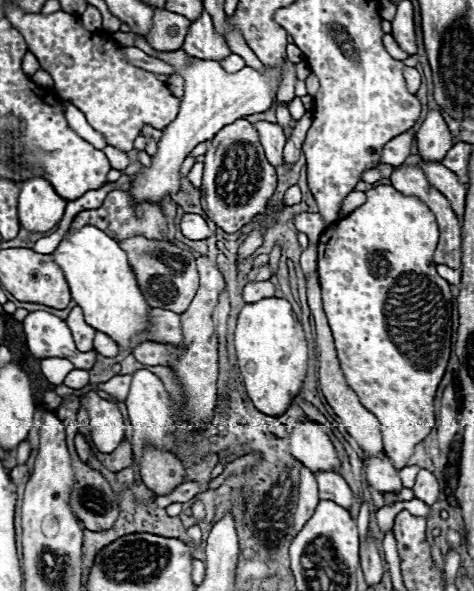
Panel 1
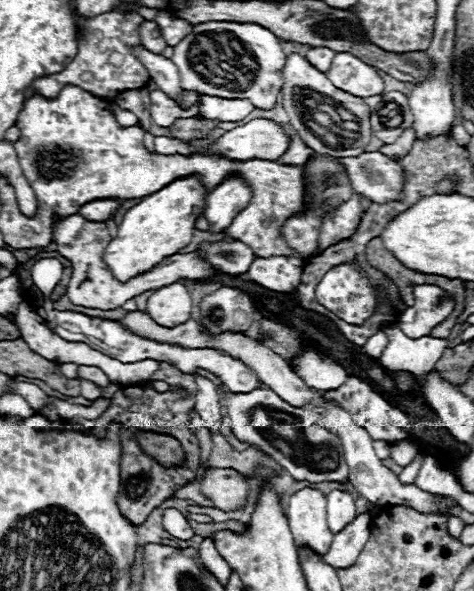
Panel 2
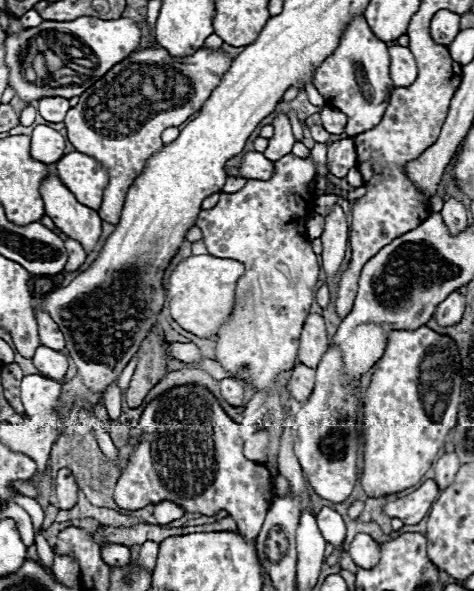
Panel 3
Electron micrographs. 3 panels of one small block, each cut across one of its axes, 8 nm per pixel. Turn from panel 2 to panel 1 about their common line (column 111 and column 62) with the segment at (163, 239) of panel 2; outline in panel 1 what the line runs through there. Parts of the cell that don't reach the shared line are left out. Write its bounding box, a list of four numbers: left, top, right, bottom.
[54,226,152,350]

